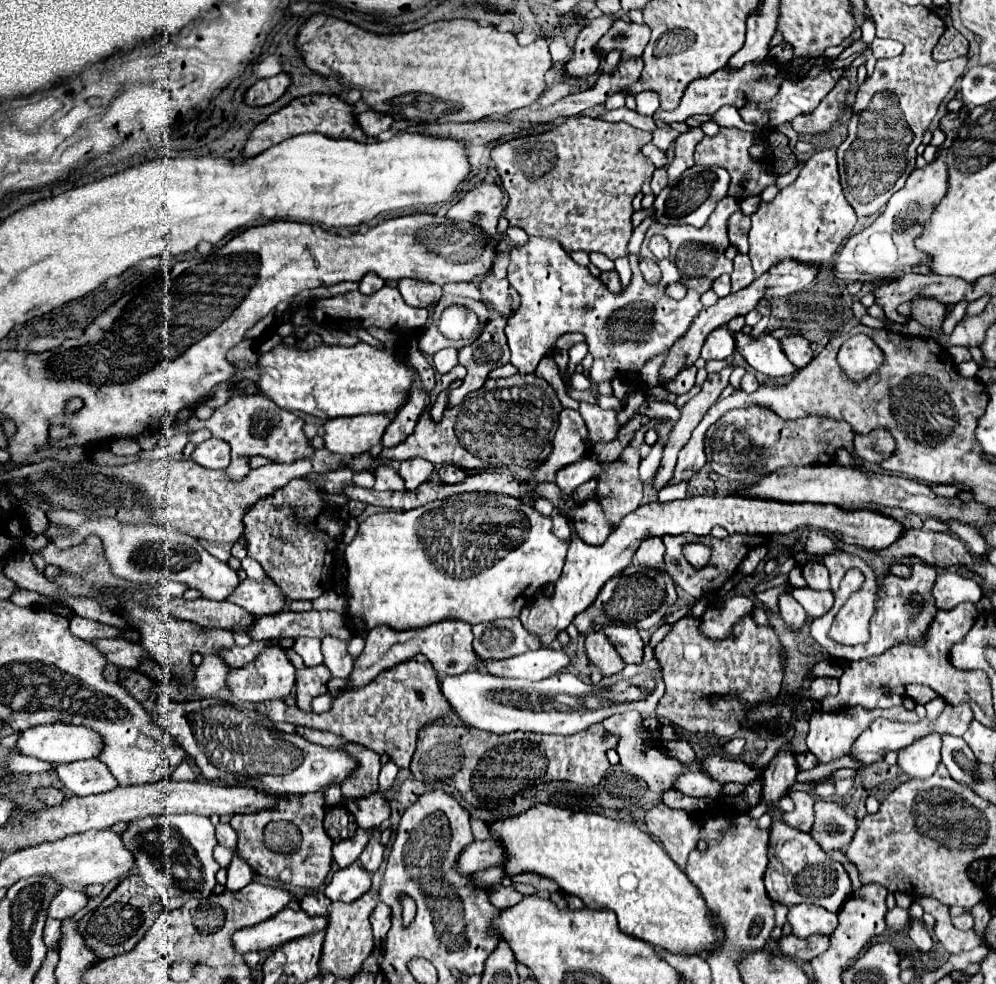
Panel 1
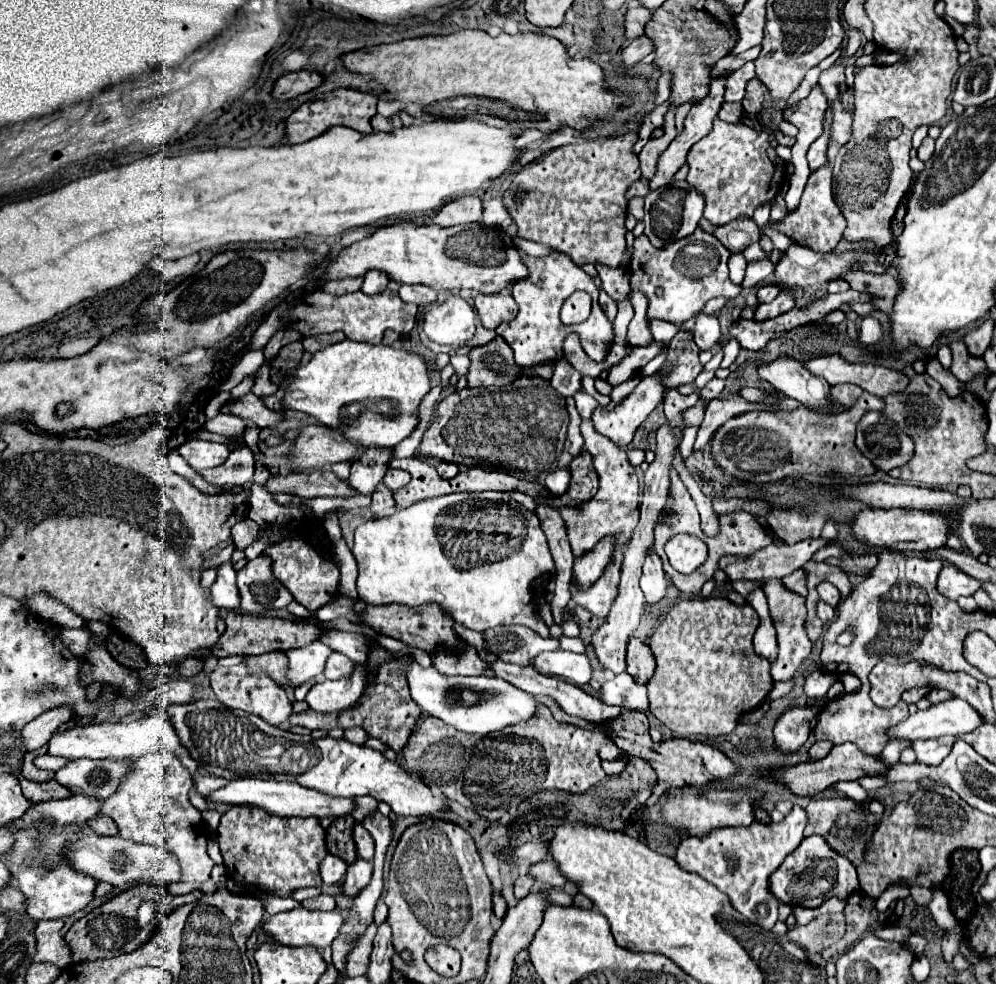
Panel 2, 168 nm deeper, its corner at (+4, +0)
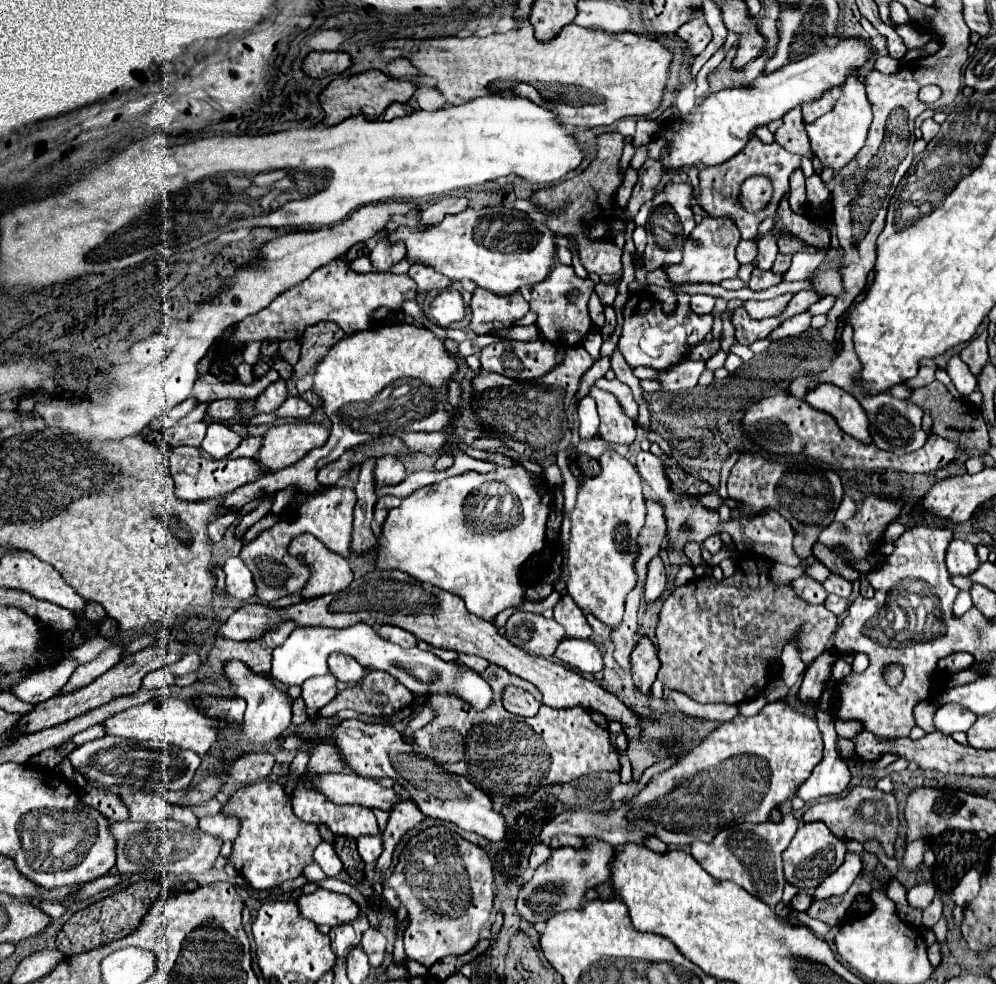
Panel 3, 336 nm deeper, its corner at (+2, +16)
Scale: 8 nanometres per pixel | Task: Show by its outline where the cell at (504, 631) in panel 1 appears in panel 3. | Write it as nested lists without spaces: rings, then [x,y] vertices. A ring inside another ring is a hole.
[[[515,612],[505,624],[505,638],[533,656],[551,658],[565,640],[565,630],[561,624],[545,620],[541,614]]]

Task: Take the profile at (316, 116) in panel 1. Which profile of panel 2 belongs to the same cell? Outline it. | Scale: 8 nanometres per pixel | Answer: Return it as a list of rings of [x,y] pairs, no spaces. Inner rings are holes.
[[[333,90],[329,94],[319,94],[305,104],[301,104],[287,120],[285,120],[285,138],[289,144],[299,144],[323,134],[329,126],[347,126],[363,134],[371,134],[373,128],[369,120],[377,112],[377,98],[371,94],[363,94],[359,90]]]

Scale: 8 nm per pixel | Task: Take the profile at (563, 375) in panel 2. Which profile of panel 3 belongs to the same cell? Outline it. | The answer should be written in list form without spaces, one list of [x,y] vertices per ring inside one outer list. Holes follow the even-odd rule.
[[[595,386],[591,388],[589,394],[595,398],[599,418],[601,418],[599,438],[605,442],[615,442],[615,444],[633,444],[635,422],[623,414],[617,398]]]

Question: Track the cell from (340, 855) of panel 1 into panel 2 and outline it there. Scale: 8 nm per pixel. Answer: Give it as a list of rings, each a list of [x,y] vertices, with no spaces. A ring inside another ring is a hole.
[[[327,854],[325,860],[321,862],[321,878],[323,882],[329,886],[329,884],[337,884],[343,880],[347,872],[347,864],[343,858],[339,856],[333,856],[333,854]]]

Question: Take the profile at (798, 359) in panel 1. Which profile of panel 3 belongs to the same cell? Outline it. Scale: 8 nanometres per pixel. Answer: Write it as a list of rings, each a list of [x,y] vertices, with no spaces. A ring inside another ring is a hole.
[[[921,360],[919,364],[919,374],[913,380],[907,380],[907,386],[911,388],[921,388],[927,386],[935,380],[935,372],[937,372],[937,364],[935,360]]]

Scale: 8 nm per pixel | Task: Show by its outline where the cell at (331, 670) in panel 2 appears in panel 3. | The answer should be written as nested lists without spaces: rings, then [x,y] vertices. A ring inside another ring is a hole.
[[[341,654],[329,658],[329,670],[341,682],[359,682],[365,676],[365,670],[361,668],[361,664],[357,664],[357,660]]]

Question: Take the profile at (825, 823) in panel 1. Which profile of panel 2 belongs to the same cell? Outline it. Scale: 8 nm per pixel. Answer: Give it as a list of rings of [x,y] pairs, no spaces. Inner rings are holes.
[[[839,796],[813,798],[805,810],[809,816],[805,836],[811,836],[811,834],[821,836],[829,844],[831,850],[849,858],[853,864],[859,864],[863,860],[865,842],[871,838],[871,832],[875,830],[875,824],[879,822],[879,818],[867,810],[867,804],[859,804],[851,798],[839,798]]]

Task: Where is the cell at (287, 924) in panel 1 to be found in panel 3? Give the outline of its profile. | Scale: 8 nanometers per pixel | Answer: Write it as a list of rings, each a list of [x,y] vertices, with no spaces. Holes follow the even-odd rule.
[[[317,890],[313,894],[303,894],[299,900],[301,914],[315,924],[327,924],[327,926],[339,926],[349,924],[361,916],[359,904],[355,904],[349,896],[329,892],[329,890]]]

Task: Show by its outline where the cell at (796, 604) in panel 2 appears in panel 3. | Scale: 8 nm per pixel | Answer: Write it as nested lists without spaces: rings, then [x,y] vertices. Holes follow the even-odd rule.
[[[801,576],[801,578],[793,580],[791,584],[793,584],[797,596],[803,598],[805,602],[809,602],[809,604],[823,604],[825,598],[827,598],[827,592],[825,592],[823,584],[819,584],[811,576]]]

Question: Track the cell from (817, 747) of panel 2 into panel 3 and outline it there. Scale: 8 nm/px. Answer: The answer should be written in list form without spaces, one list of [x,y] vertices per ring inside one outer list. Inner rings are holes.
[[[835,720],[835,728],[837,728],[837,734],[841,738],[853,738],[857,736],[859,732],[863,732],[863,724],[859,720]]]

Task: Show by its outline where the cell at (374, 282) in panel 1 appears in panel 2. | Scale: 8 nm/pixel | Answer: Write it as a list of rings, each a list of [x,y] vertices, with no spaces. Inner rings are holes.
[[[369,270],[369,272],[365,274],[365,278],[363,278],[363,288],[361,288],[361,292],[363,292],[363,294],[383,292],[383,290],[387,288],[387,282],[389,282],[387,274],[383,274],[383,272],[379,272],[379,270]]]

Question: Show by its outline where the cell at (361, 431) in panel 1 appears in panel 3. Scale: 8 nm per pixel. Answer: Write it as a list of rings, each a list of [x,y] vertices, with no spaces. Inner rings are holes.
[[[279,424],[263,436],[255,460],[265,472],[277,472],[301,460],[309,450],[327,442],[329,430],[321,424]]]

